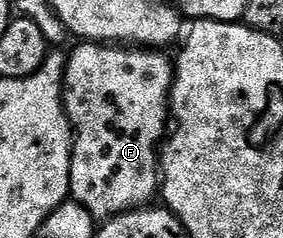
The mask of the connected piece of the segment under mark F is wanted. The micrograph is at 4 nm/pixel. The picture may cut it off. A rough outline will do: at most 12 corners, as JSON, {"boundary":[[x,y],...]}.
{"boundary":[[79,42],[70,199],[96,222],[160,191],[173,64]]}

